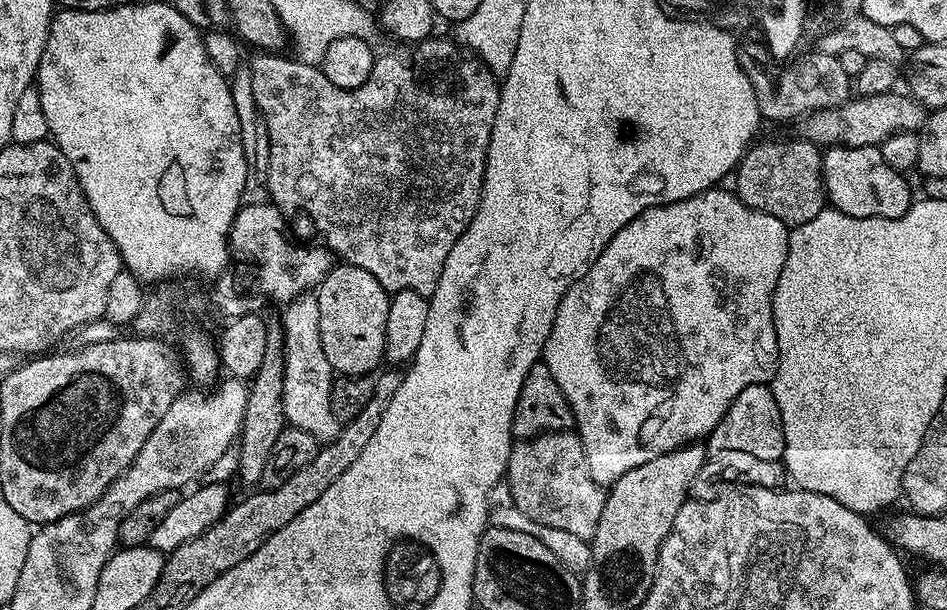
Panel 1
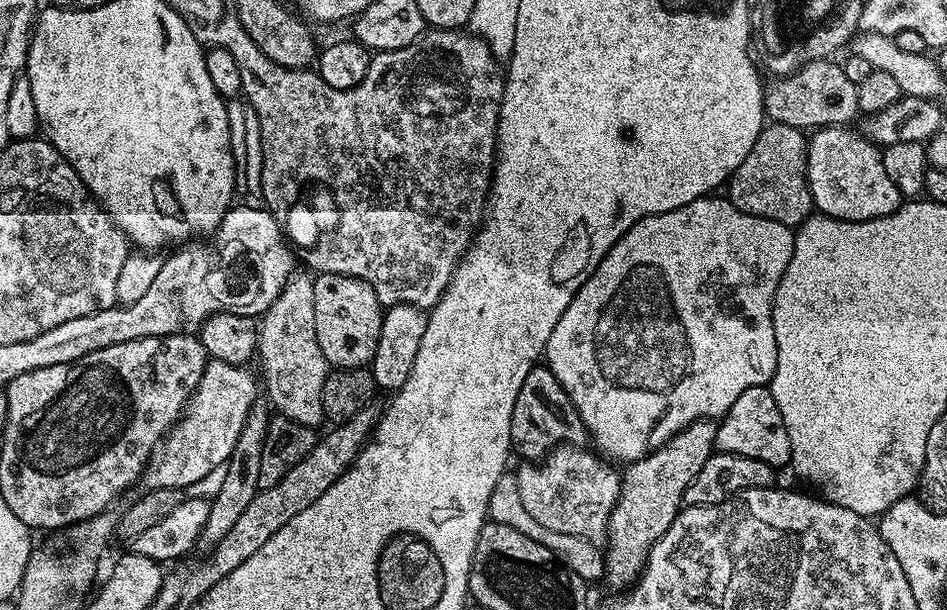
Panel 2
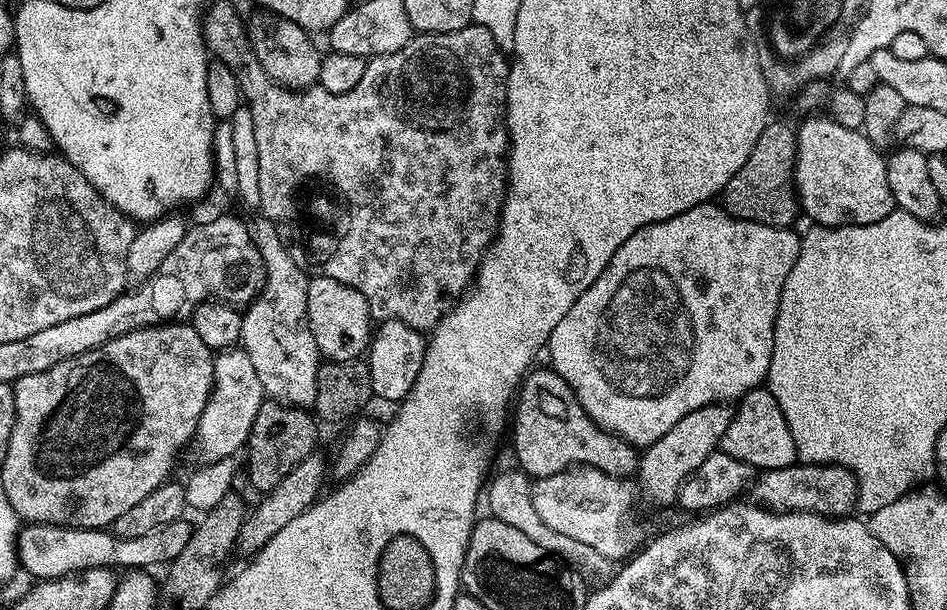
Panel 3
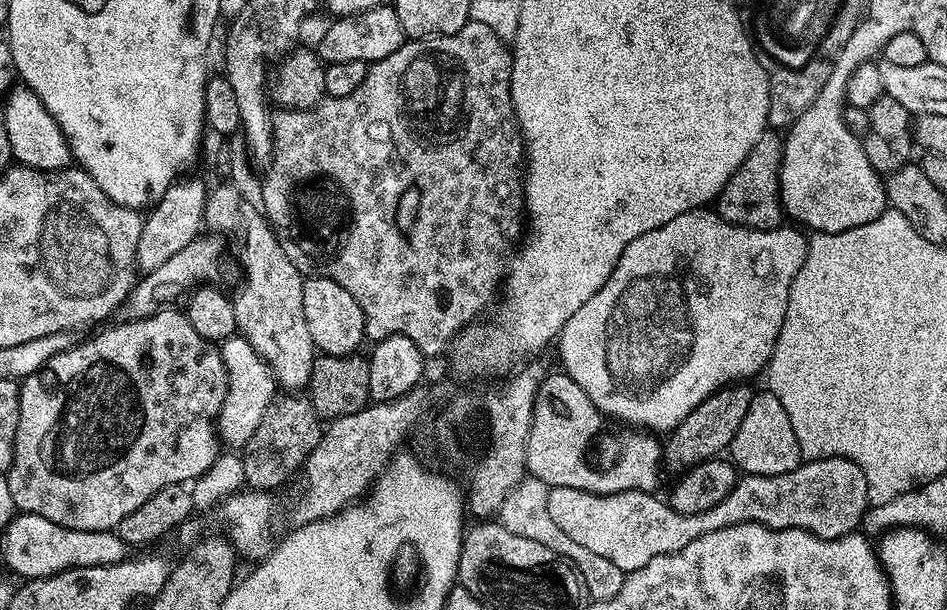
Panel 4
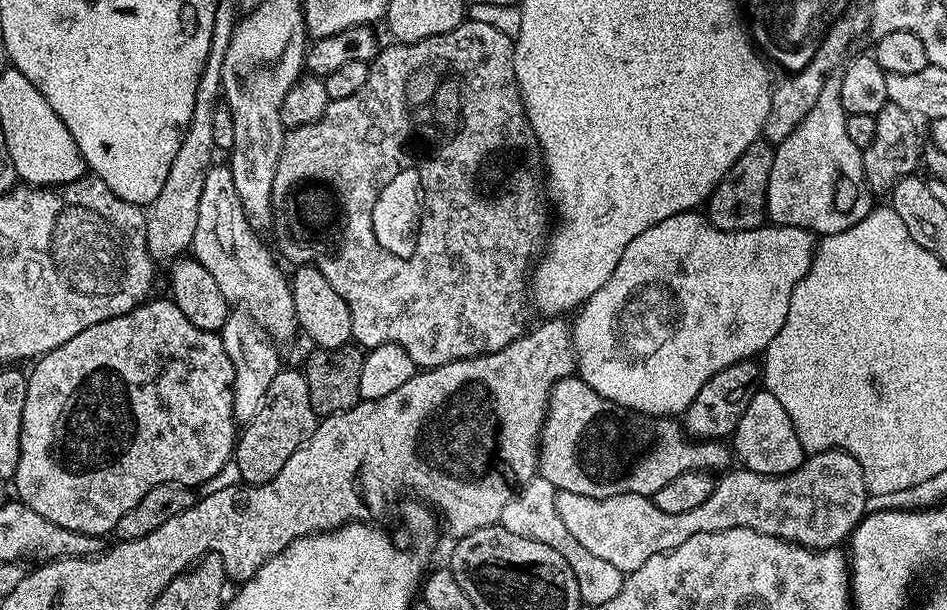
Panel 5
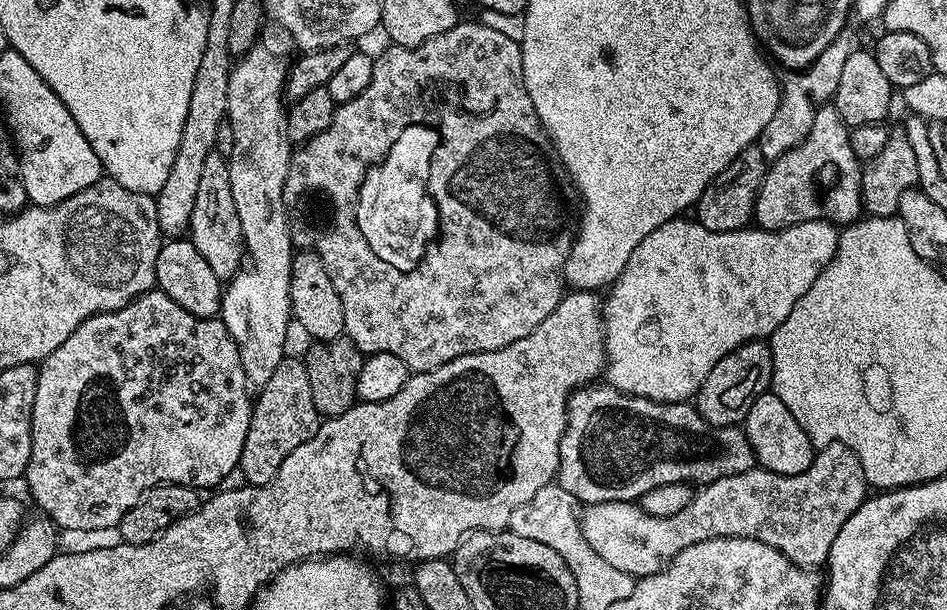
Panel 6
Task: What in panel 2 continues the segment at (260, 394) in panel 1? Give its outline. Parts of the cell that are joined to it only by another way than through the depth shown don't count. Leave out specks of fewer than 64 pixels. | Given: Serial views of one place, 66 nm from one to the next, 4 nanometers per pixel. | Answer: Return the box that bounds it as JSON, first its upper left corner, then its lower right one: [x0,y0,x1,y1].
[197,398,272,552]

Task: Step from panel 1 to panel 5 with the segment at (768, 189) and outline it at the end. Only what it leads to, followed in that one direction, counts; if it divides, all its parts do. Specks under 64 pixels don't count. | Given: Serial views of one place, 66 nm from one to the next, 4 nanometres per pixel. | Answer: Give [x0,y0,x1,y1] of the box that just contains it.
[706,138,773,232]

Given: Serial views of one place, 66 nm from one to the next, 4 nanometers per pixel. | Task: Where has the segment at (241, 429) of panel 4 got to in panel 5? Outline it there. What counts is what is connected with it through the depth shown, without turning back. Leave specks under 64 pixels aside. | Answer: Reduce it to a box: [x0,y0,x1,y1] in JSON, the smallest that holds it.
[219,310,282,425]

